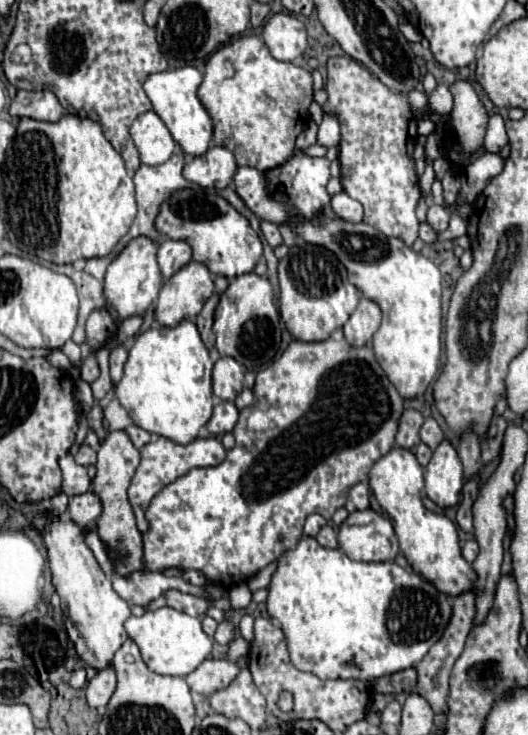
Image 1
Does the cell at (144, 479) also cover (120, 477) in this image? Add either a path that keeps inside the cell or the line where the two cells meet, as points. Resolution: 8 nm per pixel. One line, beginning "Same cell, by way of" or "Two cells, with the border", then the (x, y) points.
Two cells, with the border (140, 449), (140, 464), (137, 466), (137, 470), (135, 470), (127, 494), (136, 518), (137, 528), (142, 533)

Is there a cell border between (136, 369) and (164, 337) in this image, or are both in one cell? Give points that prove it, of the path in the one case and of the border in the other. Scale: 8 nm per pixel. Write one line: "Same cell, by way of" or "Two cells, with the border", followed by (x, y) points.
Same cell, by way of (134, 359), (153, 340)

